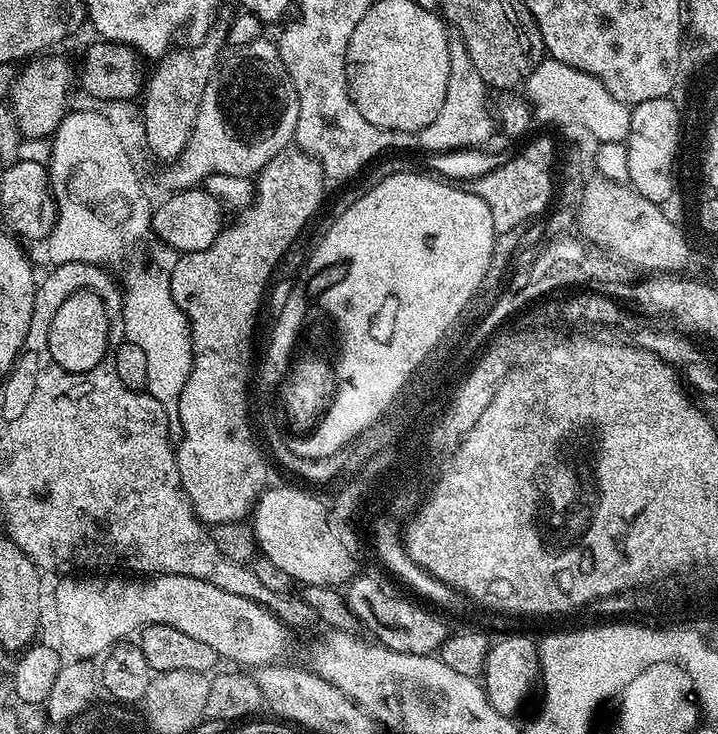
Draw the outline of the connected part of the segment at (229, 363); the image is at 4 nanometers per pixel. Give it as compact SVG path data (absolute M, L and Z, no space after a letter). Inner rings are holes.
M289 146L281 150L278 154L274 154L274 158L270 158L270 162L266 162L264 169L259 172L254 180L254 195L252 198L251 208L245 208L239 213L240 220L229 223L218 234L216 241L206 250L201 252L186 252L177 259L174 266L174 274L170 278L170 290L174 294L174 302L178 302L180 309L186 314L188 324L192 328L192 339L196 342L197 362L196 369L189 380L188 388L185 388L183 404L181 404L181 412L185 427L188 432L188 437L184 440L184 447L180 450L180 454L176 458L176 465L180 471L180 481L186 490L186 494L192 503L194 514L199 518L201 524L211 526L213 524L239 524L251 513L256 506L256 499L260 497L264 491L268 480L268 468L264 465L265 453L262 448L252 443L248 436L248 428L245 427L244 406L247 402L244 401L243 395L243 380L250 373L250 364L254 359L252 353L252 331L256 328L256 315L260 312L260 303L264 300L264 291L268 288L268 279L272 276L272 271L280 264L280 259L288 252L288 247L295 242L300 236L300 231L308 224L308 219L315 214L320 208L320 203L324 200L324 184L326 185L326 177L324 168L315 156L306 154L302 149L295 146Z

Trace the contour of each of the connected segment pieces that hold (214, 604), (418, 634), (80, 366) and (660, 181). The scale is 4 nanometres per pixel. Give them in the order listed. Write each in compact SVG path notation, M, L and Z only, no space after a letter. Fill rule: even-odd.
M80 574L75 578L64 578L56 588L56 632L60 635L59 647L72 658L100 658L109 648L127 641L131 634L139 633L148 624L174 626L182 634L190 634L210 650L216 652L221 661L233 660L233 665L243 666L248 670L267 668L283 661L288 652L289 629L276 615L255 604L250 598L238 598L238 594L226 594L210 582L202 582L189 576L154 576L151 578L128 578L123 580L120 574Z
M357 575L348 581L346 585L348 609L355 616L357 625L361 629L365 628L369 632L365 632L369 637L375 638L385 648L395 652L419 656L433 655L444 643L444 639L450 635L450 628L435 616L437 615L435 611L411 604L406 597L399 596L382 581L384 580L375 575Z
M83 288L54 310L47 332L47 344L50 346L51 357L60 368L70 373L85 373L103 361L108 352L109 324L106 318L106 306L102 306L102 298L90 288Z
M650 98L631 109L630 130L626 145L629 154L629 178L627 183L642 198L663 205L673 197L669 193L669 173L674 163L677 133L676 112L662 98Z

